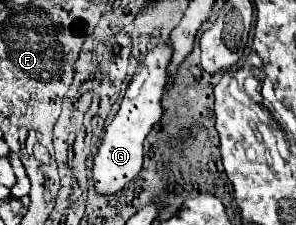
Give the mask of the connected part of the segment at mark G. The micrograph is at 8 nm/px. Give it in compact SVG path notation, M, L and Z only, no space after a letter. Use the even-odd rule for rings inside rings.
M171 42L155 46L141 66L137 68L135 76L131 78L127 92L123 96L121 108L111 120L111 124L105 130L105 136L101 140L99 152L93 160L93 178L95 178L95 188L99 194L115 194L121 190L129 180L133 180L141 166L143 166L143 142L151 128L161 120L163 116L163 106L161 98L165 92L167 84L167 68L169 68L169 58L173 56L173 46Z

